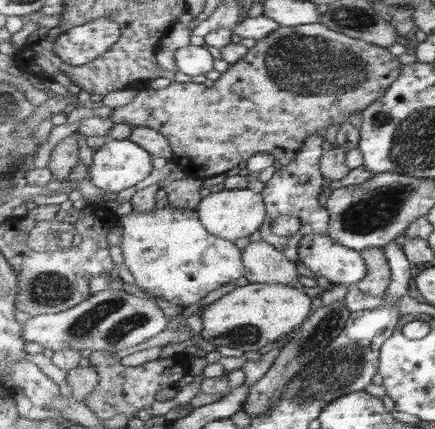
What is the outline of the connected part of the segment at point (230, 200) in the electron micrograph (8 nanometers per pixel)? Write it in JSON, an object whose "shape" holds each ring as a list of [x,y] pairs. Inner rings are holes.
{"shape":[[[223,189],[214,194],[208,194],[202,199],[197,213],[202,224],[210,233],[226,239],[236,241],[242,237],[250,237],[252,233],[260,231],[266,224],[267,209],[265,199],[261,193],[254,193],[252,189]]]}

